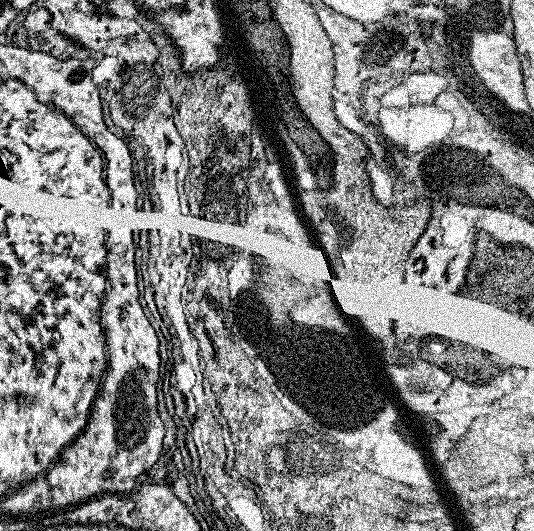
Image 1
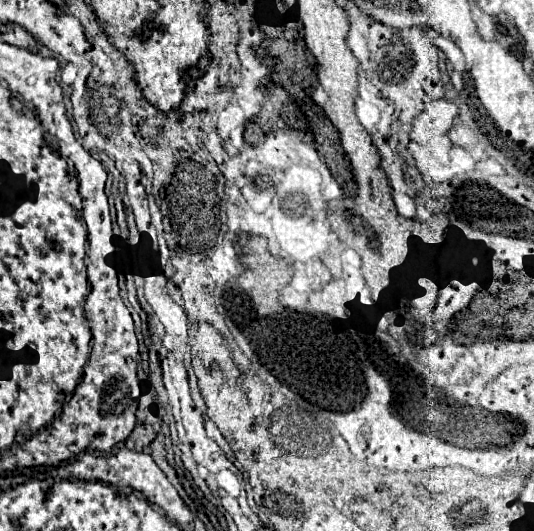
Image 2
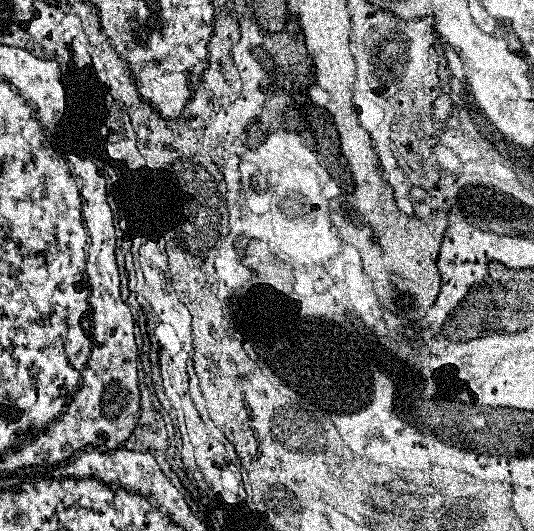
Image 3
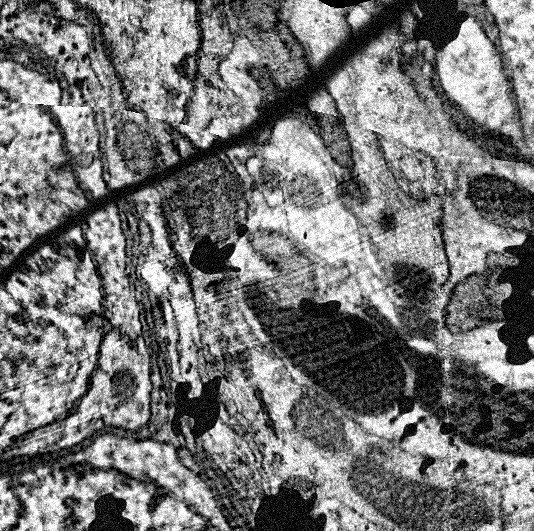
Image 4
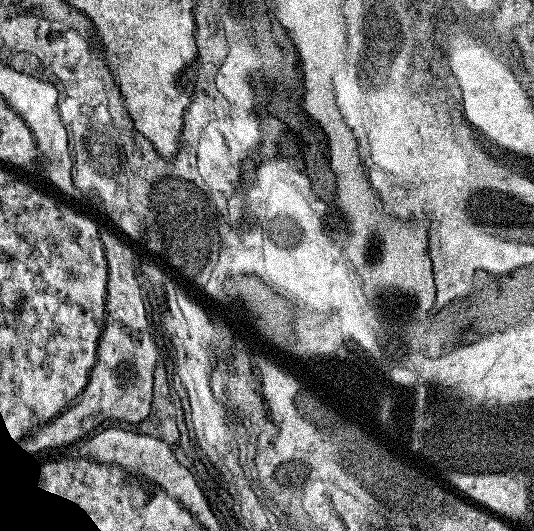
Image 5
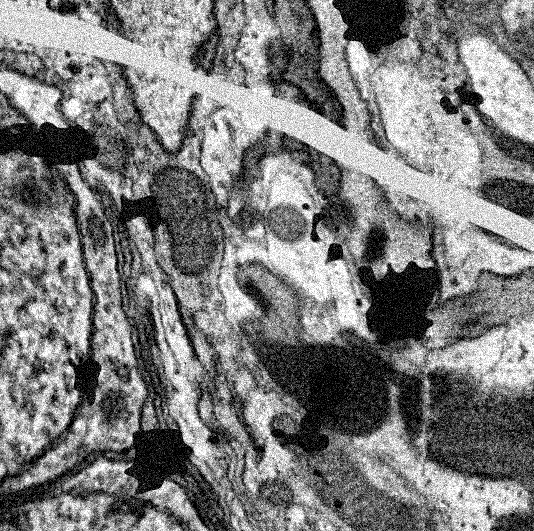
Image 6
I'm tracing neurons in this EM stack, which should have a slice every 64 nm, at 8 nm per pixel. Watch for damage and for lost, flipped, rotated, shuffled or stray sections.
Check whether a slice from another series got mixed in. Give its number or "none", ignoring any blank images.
none

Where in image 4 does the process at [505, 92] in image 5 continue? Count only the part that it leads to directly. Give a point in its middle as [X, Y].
[470, 69]

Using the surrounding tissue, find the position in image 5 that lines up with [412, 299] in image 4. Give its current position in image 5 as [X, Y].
[396, 329]

